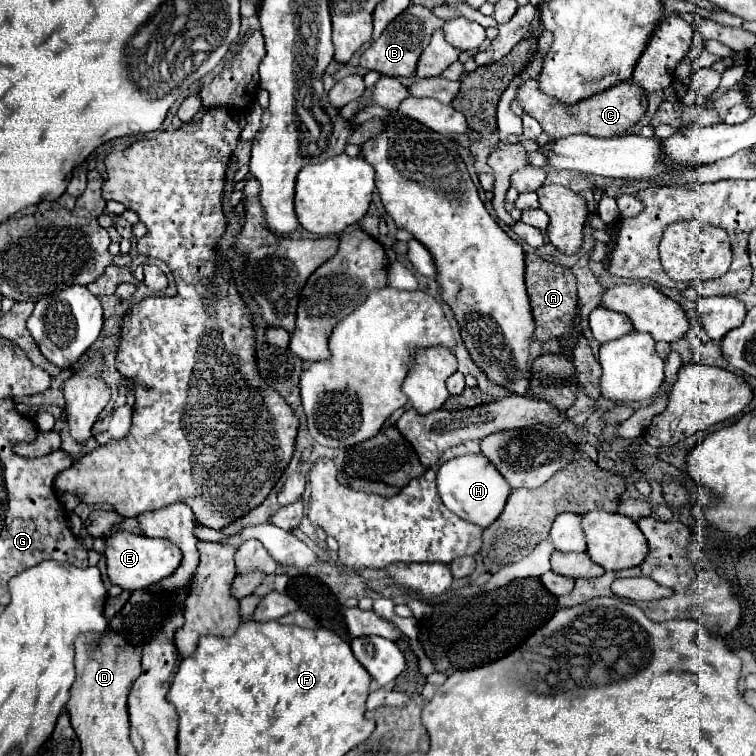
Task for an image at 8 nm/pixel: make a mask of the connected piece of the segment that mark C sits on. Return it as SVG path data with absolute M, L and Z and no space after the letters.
M530 78L518 88L516 102L524 110L524 114L530 114L532 118L536 118L540 122L540 126L552 140L560 138L560 136L564 138L570 134L592 134L592 136L600 136L600 138L622 136L622 134L626 134L628 128L638 124L642 114L648 110L646 92L640 86L636 86L634 82L616 84L614 88L608 88L596 96L590 96L574 106L564 106L558 100L544 96L542 90L538 88L538 80Z

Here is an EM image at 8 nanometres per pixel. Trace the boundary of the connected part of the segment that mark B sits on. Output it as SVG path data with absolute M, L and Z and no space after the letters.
M412 4L396 20L392 20L386 26L386 30L382 32L382 36L378 40L374 40L372 46L360 56L360 66L368 68L368 70L378 70L380 74L392 76L392 78L410 78L416 72L418 58L420 58L422 50L428 46L432 32L440 26L444 26L444 20L434 16L432 10Z

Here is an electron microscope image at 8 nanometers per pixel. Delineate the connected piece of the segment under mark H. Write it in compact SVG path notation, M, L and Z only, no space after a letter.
M468 454L450 458L438 468L436 476L438 494L448 510L452 510L456 516L460 516L466 522L474 522L482 528L488 528L504 510L504 504L512 492L512 486L500 476L496 466L482 454Z

